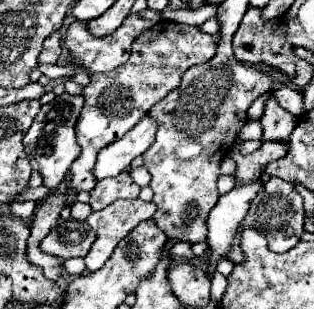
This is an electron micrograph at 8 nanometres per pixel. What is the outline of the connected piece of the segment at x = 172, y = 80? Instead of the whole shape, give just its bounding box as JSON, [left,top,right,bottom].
[69,20,217,194]

